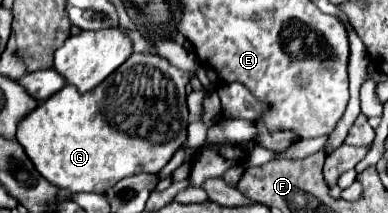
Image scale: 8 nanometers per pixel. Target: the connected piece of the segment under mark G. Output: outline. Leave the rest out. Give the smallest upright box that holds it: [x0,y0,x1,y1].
[17,53,189,193]

